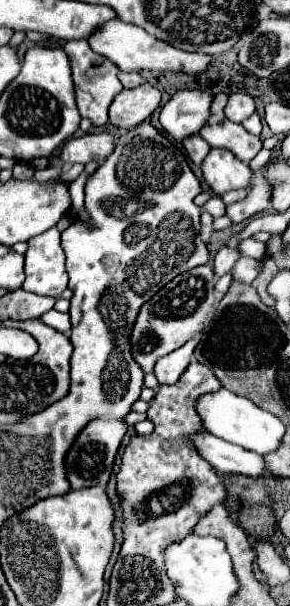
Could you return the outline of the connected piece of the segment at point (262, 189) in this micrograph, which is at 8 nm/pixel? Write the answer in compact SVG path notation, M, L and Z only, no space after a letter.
M265 164L263 168L259 168L251 180L251 186L249 186L249 194L245 200L241 202L235 202L231 206L227 206L227 216L239 224L247 218L253 218L255 214L263 212L263 210L269 210L271 208L271 194L273 194L273 186L267 178L269 174L269 164Z

